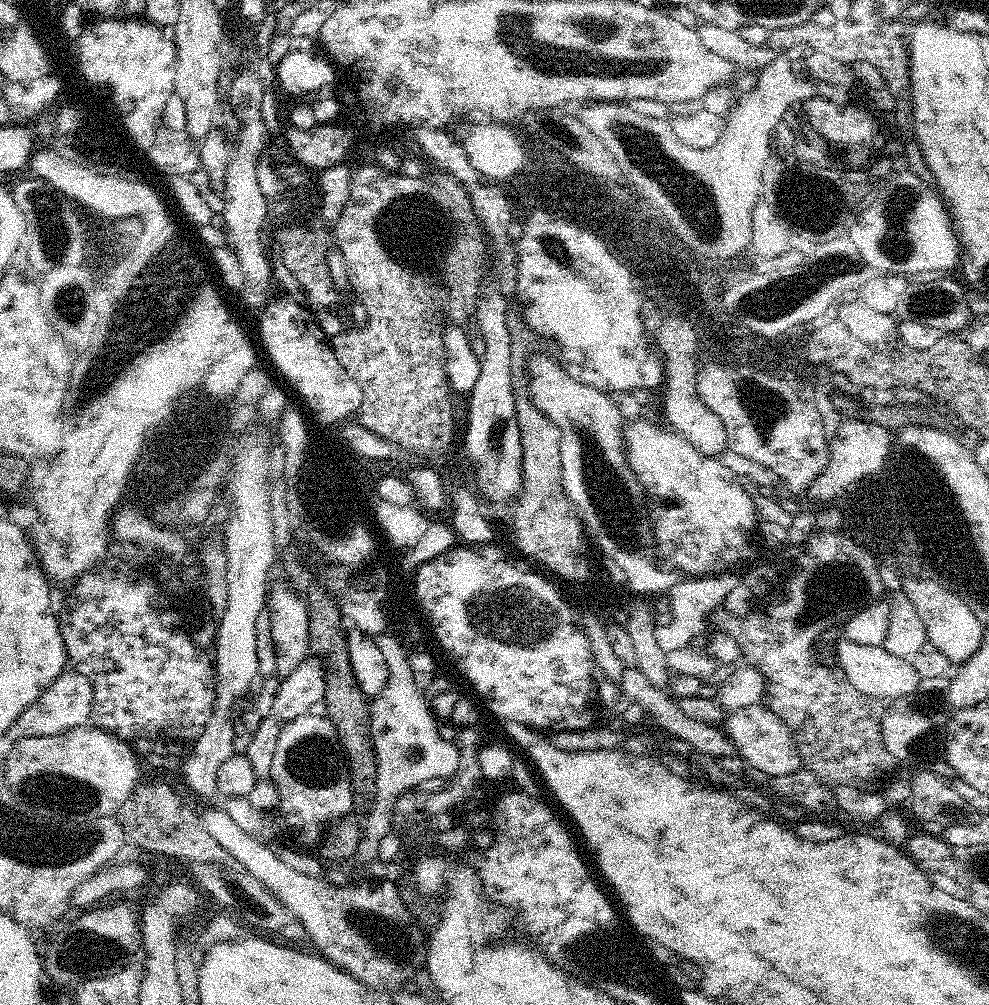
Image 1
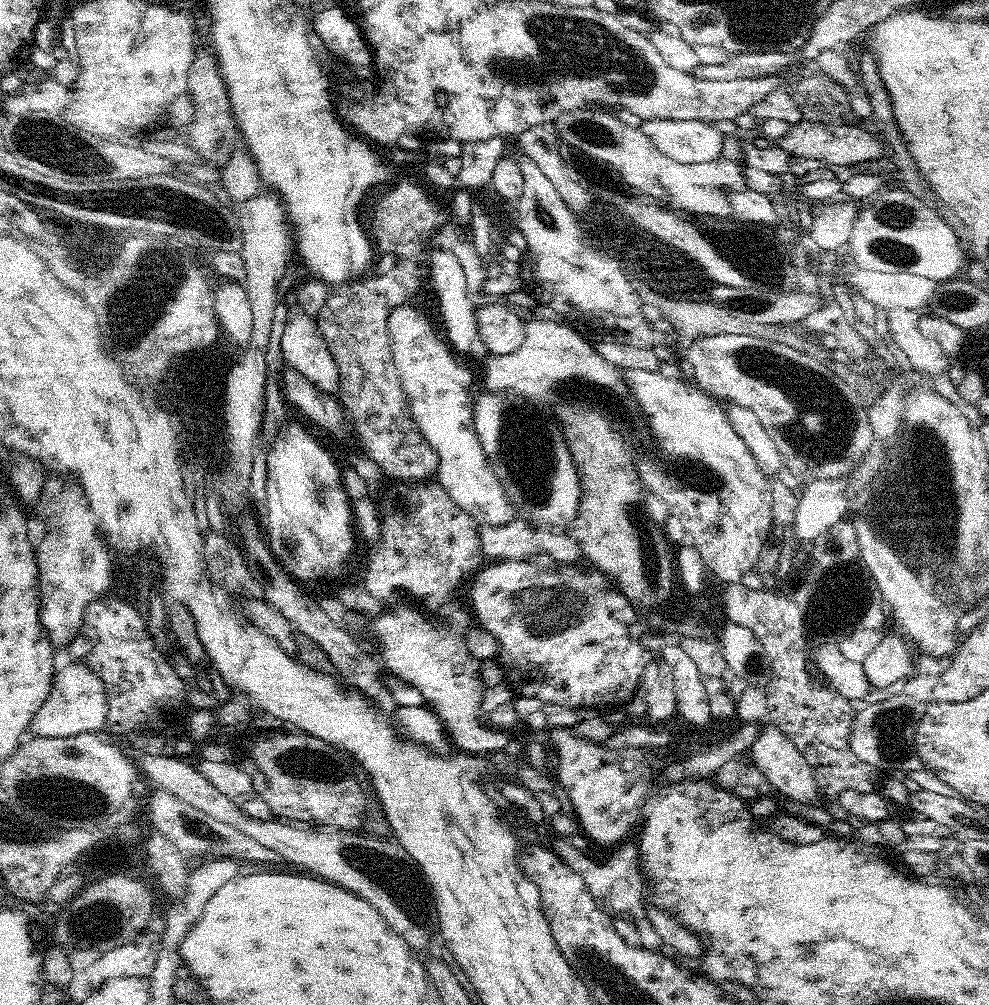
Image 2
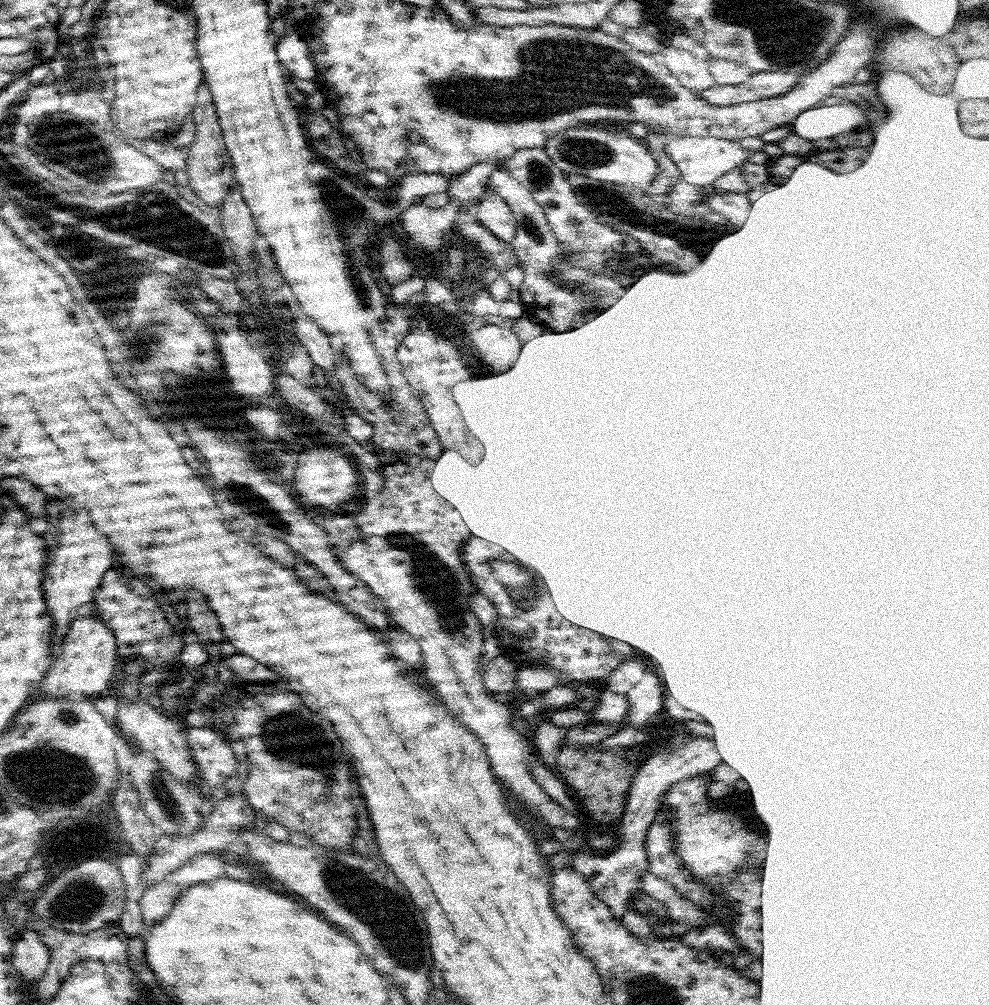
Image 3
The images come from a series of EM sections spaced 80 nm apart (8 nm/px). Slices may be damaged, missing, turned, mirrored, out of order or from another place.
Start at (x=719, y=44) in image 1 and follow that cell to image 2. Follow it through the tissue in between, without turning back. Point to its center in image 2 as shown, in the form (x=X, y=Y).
(x=679, y=56)

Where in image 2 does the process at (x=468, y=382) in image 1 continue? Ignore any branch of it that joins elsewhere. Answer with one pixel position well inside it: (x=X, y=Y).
(x=449, y=280)

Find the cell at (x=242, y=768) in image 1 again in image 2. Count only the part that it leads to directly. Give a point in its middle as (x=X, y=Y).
(x=233, y=782)

